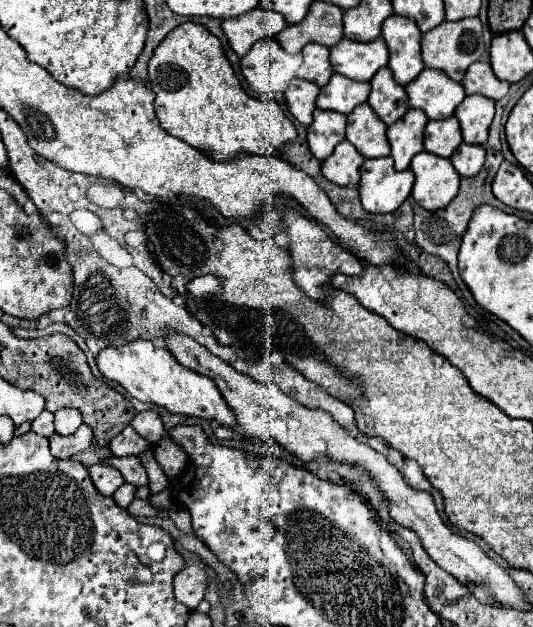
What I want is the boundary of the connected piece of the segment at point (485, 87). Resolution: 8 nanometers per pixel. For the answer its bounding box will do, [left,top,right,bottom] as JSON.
[464,62,510,100]

